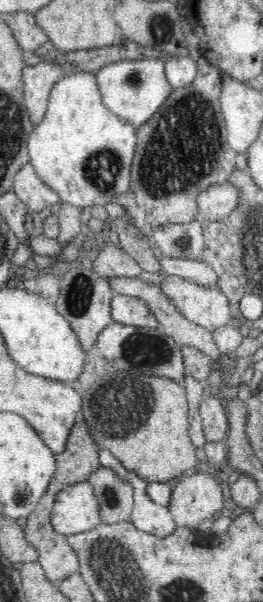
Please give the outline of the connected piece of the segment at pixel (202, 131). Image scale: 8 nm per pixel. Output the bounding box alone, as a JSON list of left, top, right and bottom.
[114,55,228,241]

